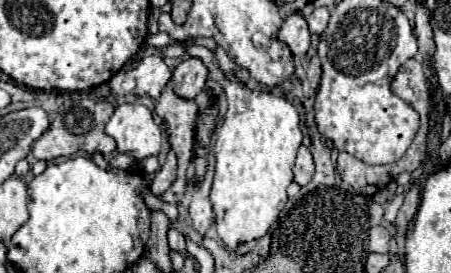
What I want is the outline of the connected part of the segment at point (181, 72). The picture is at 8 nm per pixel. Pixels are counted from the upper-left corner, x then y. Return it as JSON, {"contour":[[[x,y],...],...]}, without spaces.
{"contour":[[[187,57],[175,67],[171,87],[179,97],[195,99],[205,89],[205,81],[207,81],[207,67],[203,65],[203,61]]]}

